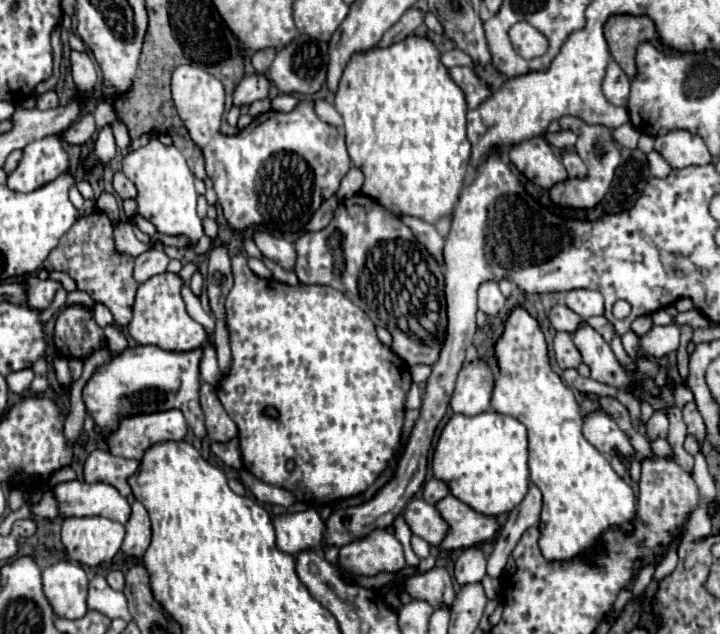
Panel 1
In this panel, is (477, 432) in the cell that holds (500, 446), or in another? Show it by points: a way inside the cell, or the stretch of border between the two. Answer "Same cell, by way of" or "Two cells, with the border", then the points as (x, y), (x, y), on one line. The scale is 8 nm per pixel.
Same cell, by way of (484, 445)

